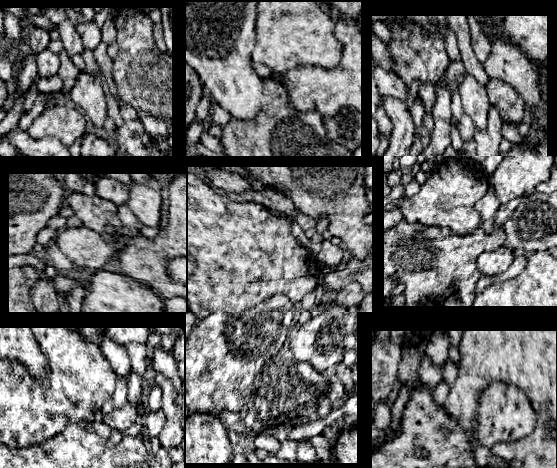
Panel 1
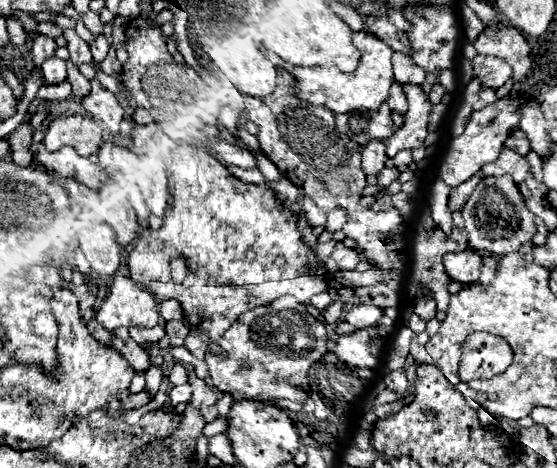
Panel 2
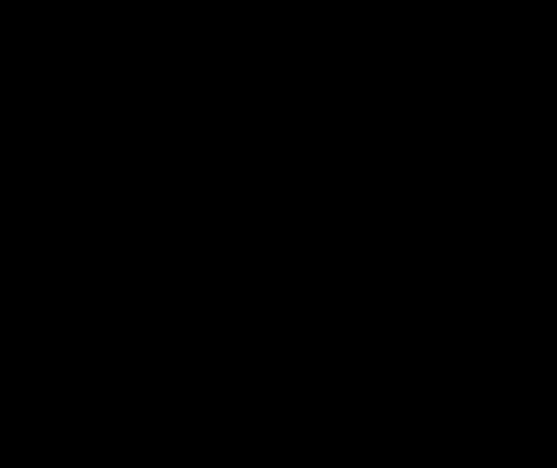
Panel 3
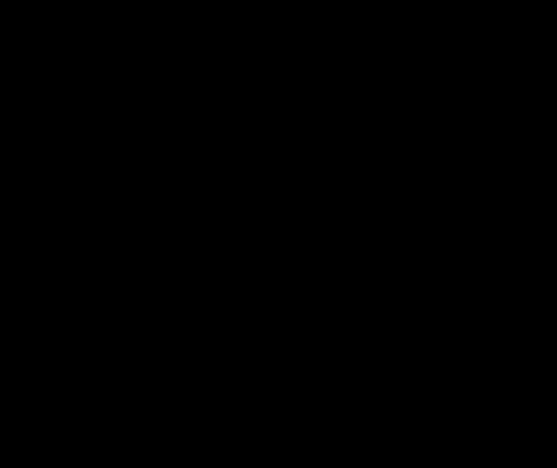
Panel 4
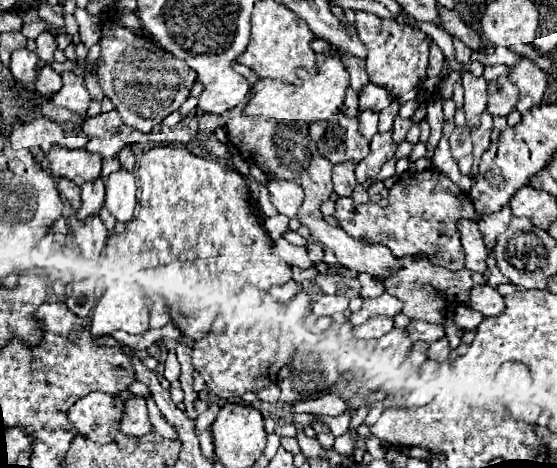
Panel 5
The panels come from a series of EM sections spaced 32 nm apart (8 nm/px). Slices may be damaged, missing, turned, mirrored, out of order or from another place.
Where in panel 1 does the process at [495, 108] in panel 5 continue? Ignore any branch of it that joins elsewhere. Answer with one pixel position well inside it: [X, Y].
[510, 105]

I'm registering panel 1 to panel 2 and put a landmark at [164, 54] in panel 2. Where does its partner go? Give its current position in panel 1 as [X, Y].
[148, 44]

